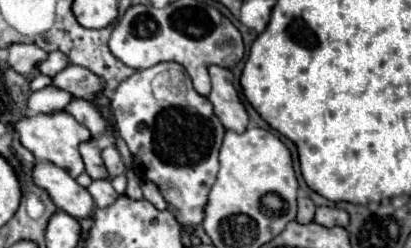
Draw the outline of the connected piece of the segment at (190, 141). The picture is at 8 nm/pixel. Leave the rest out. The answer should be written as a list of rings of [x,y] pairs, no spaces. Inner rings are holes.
[[[169,61],[127,77],[113,91],[111,107],[115,111],[117,129],[133,155],[135,173],[159,187],[169,211],[175,213],[181,225],[199,225],[207,193],[219,171],[217,153],[225,133],[209,99],[193,89],[189,75],[179,63]],[[161,73],[165,73],[165,79],[159,79],[155,91],[153,79]]]

